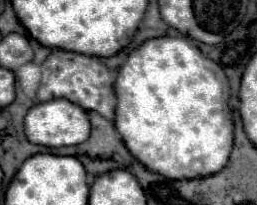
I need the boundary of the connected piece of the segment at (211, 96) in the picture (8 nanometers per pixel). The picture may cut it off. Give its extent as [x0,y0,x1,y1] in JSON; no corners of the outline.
[115,36,233,180]

